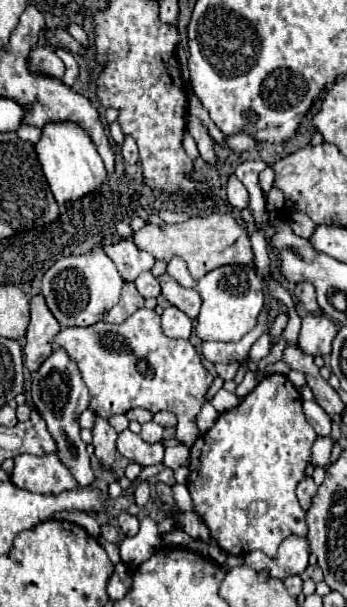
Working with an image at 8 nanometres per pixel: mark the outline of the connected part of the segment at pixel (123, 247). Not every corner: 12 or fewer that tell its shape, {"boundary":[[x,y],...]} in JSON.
{"boundary":[[132,239],[104,247],[124,281],[150,271],[154,257]]}

